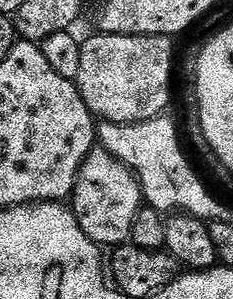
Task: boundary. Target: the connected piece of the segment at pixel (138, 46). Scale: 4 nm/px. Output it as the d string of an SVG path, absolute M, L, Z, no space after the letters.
M95 35L80 45L82 63L74 81L93 117L109 124L133 124L165 115L167 108L164 107L172 100L173 41L166 36Z

